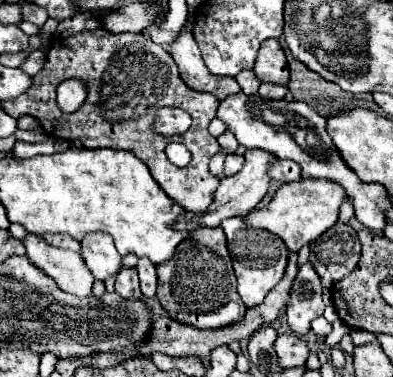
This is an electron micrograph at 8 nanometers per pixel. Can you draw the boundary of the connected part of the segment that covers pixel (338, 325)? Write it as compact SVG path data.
M337 319L336 321L334 321L334 323L332 324L333 330L330 333L330 335L328 335L328 340L333 337L333 342L340 342L340 340L342 339L342 337L346 334L349 334L351 329L350 327L348 327L348 325L346 325L341 319Z

